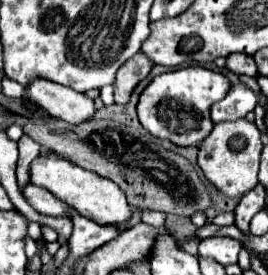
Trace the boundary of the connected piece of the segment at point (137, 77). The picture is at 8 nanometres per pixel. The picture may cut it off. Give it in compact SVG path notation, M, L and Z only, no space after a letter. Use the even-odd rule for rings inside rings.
M139 52L139 56L133 56L131 60L127 60L127 64L123 64L123 68L119 68L117 72L117 80L115 80L115 102L117 104L125 104L133 92L133 88L149 74L153 62L147 60L147 56L143 56Z

